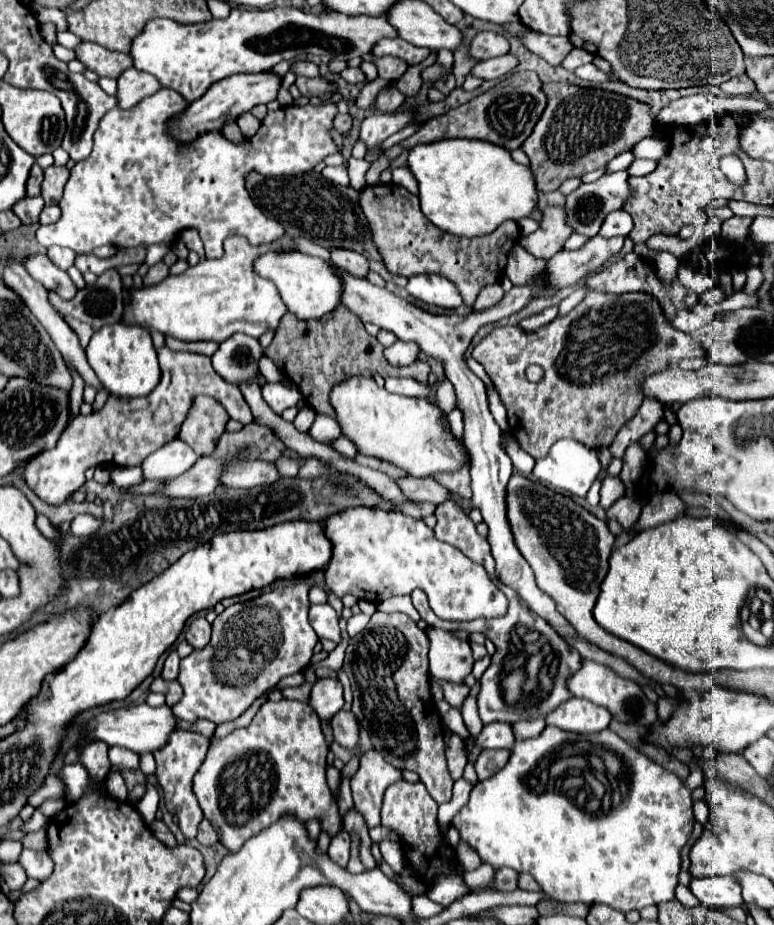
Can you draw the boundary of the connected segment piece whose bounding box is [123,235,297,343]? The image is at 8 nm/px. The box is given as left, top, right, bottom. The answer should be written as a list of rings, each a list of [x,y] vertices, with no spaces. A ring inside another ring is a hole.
[[[239,235],[229,237],[225,241],[225,255],[221,259],[201,259],[195,267],[189,267],[181,275],[169,275],[165,281],[161,281],[155,287],[143,287],[139,291],[131,291],[133,303],[125,307],[123,323],[153,327],[161,331],[163,335],[171,335],[181,341],[217,341],[217,343],[225,341],[233,333],[245,333],[249,337],[259,339],[265,331],[277,331],[281,317],[287,313],[287,305],[279,299],[279,291],[273,285],[273,281],[253,271],[253,263],[269,251],[271,253],[297,251],[297,245],[287,235],[283,235],[279,241],[273,241],[261,247],[249,245],[249,241]]]

